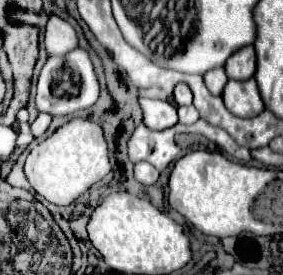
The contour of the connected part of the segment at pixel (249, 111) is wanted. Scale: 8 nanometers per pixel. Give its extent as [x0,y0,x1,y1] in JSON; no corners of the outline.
[222,79,264,117]

